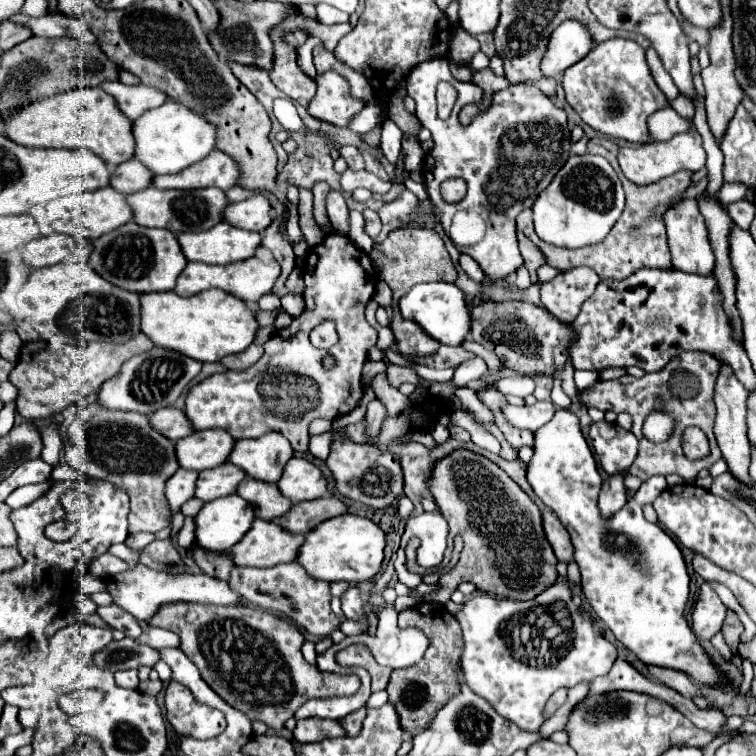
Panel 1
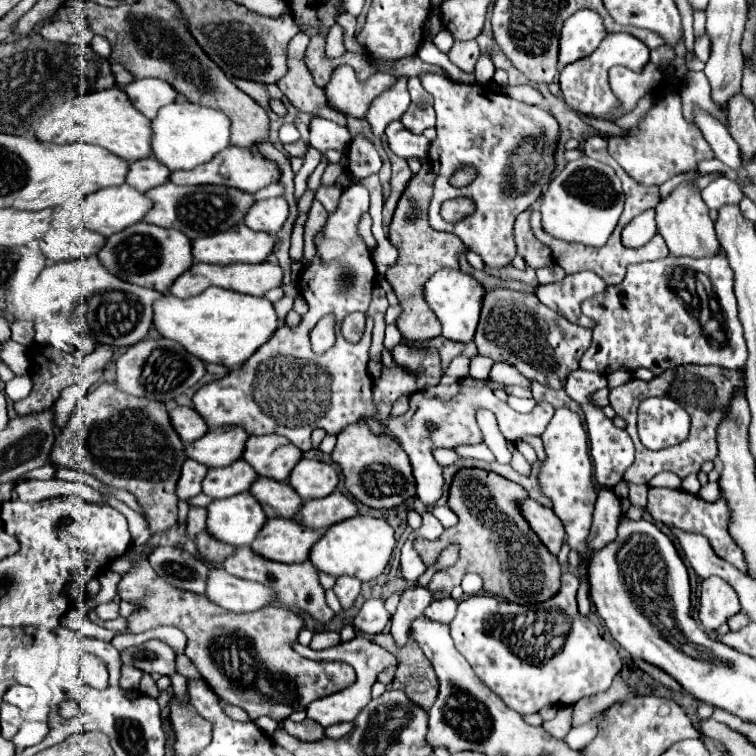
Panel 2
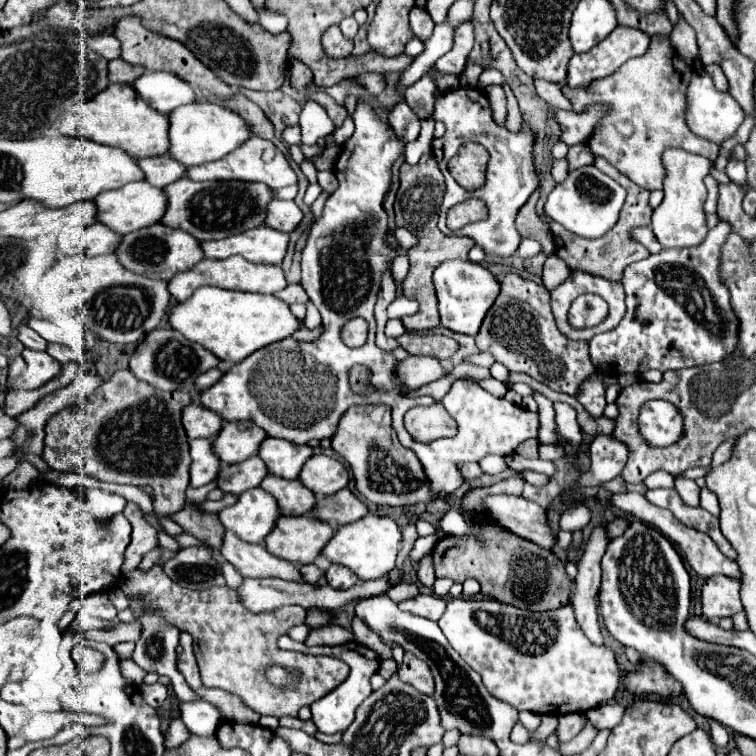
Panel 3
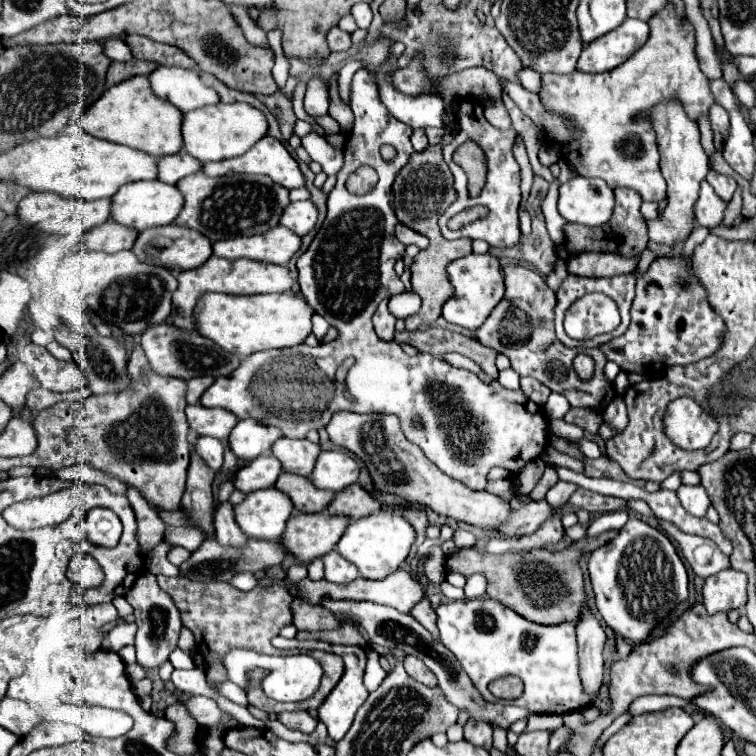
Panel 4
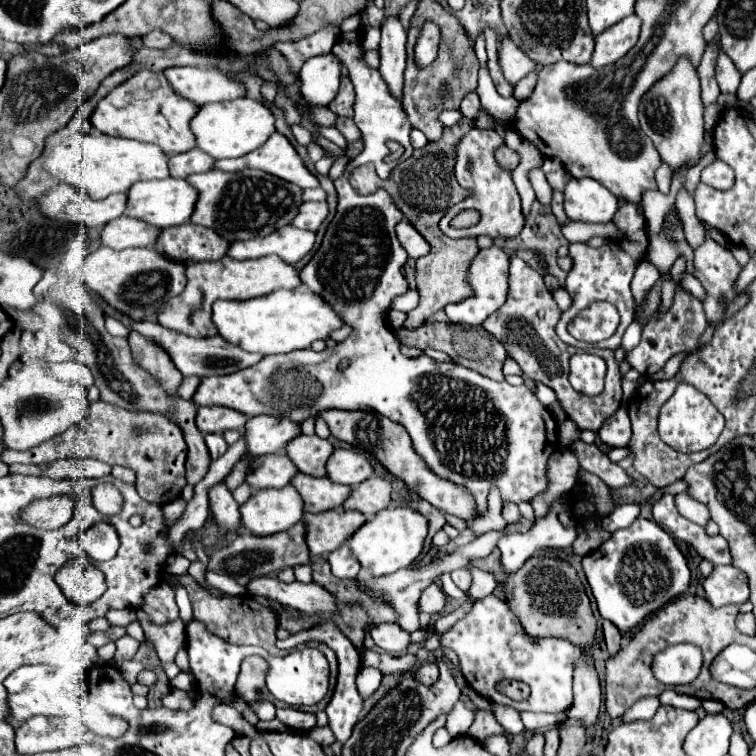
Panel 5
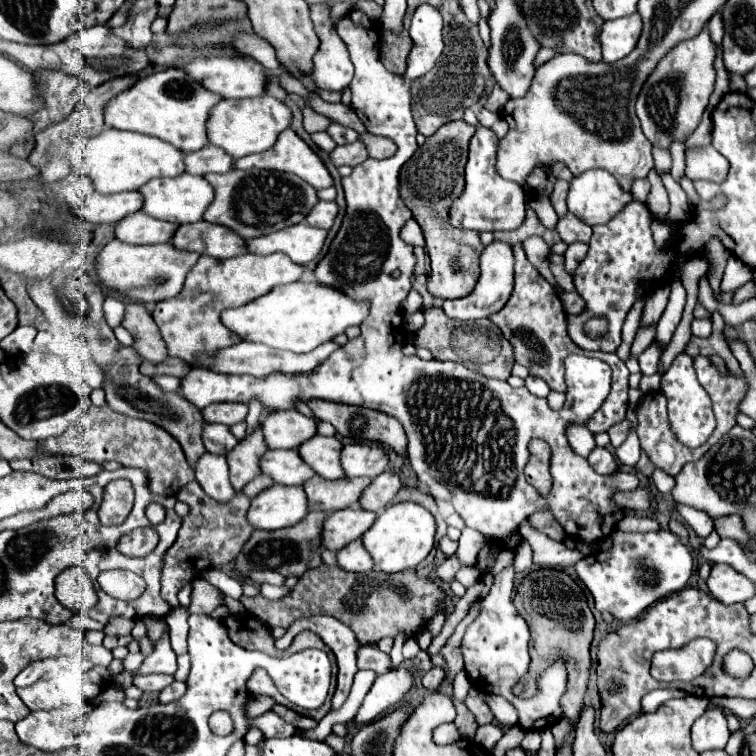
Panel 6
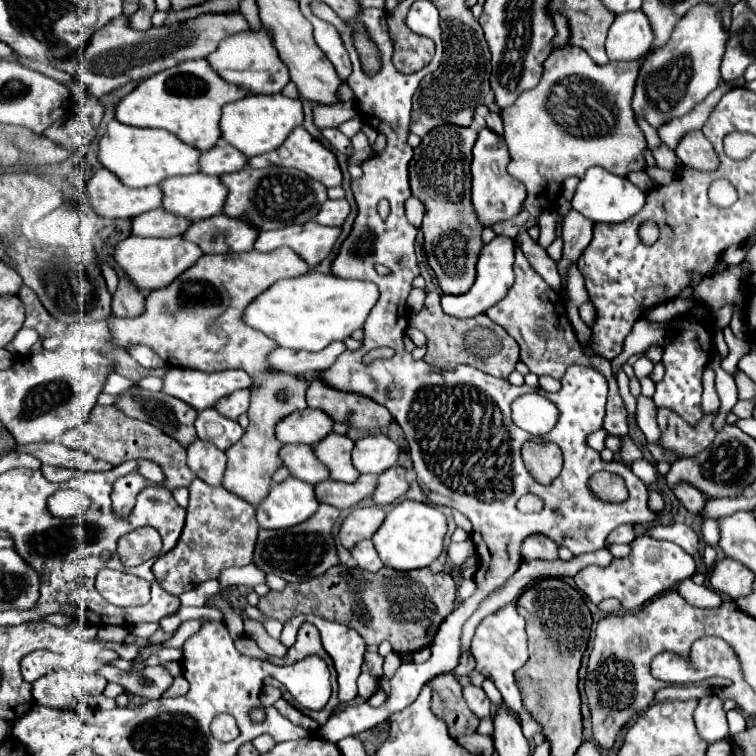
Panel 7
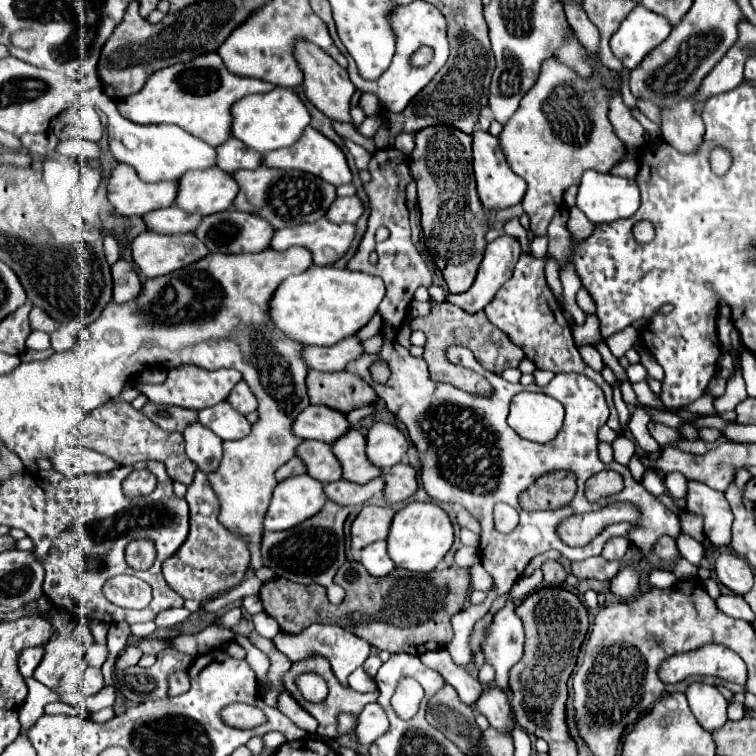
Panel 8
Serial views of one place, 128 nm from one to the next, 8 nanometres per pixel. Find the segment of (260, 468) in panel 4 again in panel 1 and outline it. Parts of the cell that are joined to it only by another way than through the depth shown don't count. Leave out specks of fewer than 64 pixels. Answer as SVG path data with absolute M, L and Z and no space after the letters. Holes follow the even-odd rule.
M230 462L216 466L212 470L202 470L196 482L196 496L204 502L230 496L236 492L238 484L244 478L246 478L246 472L242 468L236 468Z

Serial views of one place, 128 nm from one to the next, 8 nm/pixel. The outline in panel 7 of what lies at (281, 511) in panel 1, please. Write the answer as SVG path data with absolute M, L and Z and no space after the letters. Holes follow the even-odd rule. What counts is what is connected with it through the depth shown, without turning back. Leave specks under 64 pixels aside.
M362 474L356 484L346 484L346 482L338 482L338 480L324 480L324 482L316 484L314 490L316 490L318 502L324 502L324 504L330 504L334 508L344 510L344 508L352 508L352 506L360 504L362 500L370 498L376 484L378 484L376 474Z

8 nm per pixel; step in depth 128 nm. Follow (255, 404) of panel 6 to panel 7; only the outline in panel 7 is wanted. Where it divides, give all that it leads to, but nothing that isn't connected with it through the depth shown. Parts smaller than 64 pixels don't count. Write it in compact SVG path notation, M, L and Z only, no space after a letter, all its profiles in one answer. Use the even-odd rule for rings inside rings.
M344 342L330 344L328 348L320 352L304 352L304 350L288 350L288 348L276 348L270 352L270 364L272 368L288 374L312 374L328 370L336 358L346 350Z

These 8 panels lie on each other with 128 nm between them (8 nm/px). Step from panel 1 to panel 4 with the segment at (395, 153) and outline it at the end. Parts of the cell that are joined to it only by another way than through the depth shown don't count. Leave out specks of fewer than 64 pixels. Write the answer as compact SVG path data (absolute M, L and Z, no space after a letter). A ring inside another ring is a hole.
M394 42L390 48L392 56L380 64L376 72L376 82L380 88L380 98L386 104L386 108L396 116L398 120L410 124L412 128L426 128L426 126L444 126L444 104L440 96L428 96L428 98L410 98L394 88L392 74L398 70L398 58L404 52L402 42Z

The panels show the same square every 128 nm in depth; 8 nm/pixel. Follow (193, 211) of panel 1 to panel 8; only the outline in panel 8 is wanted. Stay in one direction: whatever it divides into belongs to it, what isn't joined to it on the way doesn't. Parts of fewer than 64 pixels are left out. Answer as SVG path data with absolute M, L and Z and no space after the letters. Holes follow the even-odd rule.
M260 166L256 170L240 170L232 174L240 184L240 192L234 200L234 208L240 212L252 212L264 216L276 230L306 222L316 222L324 216L336 198L336 186L300 170L274 170Z

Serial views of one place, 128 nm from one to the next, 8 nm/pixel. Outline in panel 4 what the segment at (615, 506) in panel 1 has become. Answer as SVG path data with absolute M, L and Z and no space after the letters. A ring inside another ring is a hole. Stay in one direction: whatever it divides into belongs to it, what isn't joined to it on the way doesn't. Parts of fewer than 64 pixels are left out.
M584 612L580 622L576 624L576 636L578 636L582 688L588 696L598 696L602 688L602 678L604 678L602 648L606 642L606 634L594 616L590 612Z

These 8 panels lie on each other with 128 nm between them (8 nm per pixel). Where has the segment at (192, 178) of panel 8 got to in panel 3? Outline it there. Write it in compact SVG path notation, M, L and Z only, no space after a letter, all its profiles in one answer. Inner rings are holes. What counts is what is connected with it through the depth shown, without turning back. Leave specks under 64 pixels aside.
M140 180L130 182L124 188L118 188L112 192L102 192L96 198L96 204L100 204L100 220L98 222L106 224L114 232L128 234L128 232L134 232L144 226L152 226L152 224L160 222L160 218L166 212L168 198L166 198L164 188L156 188L156 186L148 184L146 180Z

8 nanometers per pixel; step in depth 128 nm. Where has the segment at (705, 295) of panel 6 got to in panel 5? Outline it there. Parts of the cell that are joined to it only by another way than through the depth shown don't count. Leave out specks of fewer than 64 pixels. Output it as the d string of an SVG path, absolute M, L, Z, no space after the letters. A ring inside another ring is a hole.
M670 212L670 218L674 222L674 238L676 242L670 242L664 232L660 236L650 236L650 246L648 246L648 262L654 264L658 270L668 270L672 268L674 260L684 254L686 256L686 272L694 274L694 254L692 248L688 246L682 228L678 226L678 220L674 212Z

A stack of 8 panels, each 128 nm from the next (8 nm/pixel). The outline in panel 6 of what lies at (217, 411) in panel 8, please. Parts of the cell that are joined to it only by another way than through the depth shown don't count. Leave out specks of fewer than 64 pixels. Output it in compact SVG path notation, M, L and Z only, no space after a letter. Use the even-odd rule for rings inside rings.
M206 422L202 430L202 442L208 452L228 454L238 444L238 438L234 438L234 434L230 432L230 426Z

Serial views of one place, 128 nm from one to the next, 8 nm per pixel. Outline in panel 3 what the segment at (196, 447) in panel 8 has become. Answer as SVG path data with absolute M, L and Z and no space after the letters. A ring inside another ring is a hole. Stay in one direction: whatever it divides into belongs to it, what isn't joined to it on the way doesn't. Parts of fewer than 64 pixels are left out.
M224 532L224 542L220 548L222 556L246 578L282 578L302 582L296 564L272 556L264 546L240 540L234 532Z

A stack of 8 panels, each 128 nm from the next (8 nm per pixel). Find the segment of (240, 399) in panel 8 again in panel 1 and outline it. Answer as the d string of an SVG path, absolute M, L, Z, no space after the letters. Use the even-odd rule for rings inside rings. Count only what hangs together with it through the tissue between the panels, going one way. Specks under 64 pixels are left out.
M160 408L158 412L154 412L150 416L150 420L152 420L152 426L160 434L168 436L174 442L194 432L194 428L192 428L186 412L180 410L180 408Z

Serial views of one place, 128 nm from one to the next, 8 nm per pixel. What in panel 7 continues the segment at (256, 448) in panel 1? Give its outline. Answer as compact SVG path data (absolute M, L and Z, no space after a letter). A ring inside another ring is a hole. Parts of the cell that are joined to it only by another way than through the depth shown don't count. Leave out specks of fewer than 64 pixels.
M332 432L322 442L316 444L316 456L320 456L324 464L328 464L330 478L336 478L342 482L358 480L360 472L352 466L352 458L350 458L352 448L354 448L354 442L348 436L342 436L336 432Z

